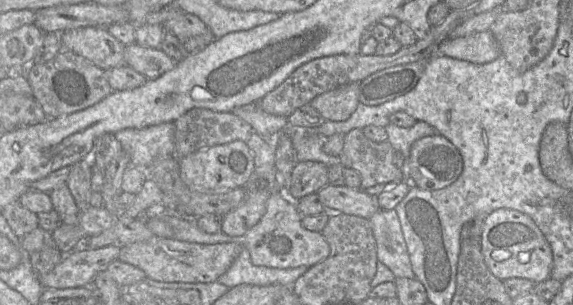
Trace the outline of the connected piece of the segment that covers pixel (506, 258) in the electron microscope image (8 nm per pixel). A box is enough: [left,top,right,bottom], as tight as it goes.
[479,209,553,283]

